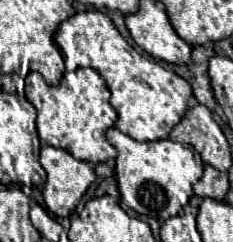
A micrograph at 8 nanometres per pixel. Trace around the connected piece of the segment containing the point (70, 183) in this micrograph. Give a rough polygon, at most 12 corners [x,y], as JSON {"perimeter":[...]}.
{"perimeter":[[41,148],[47,210],[73,214],[95,182],[93,168],[67,150]]}

